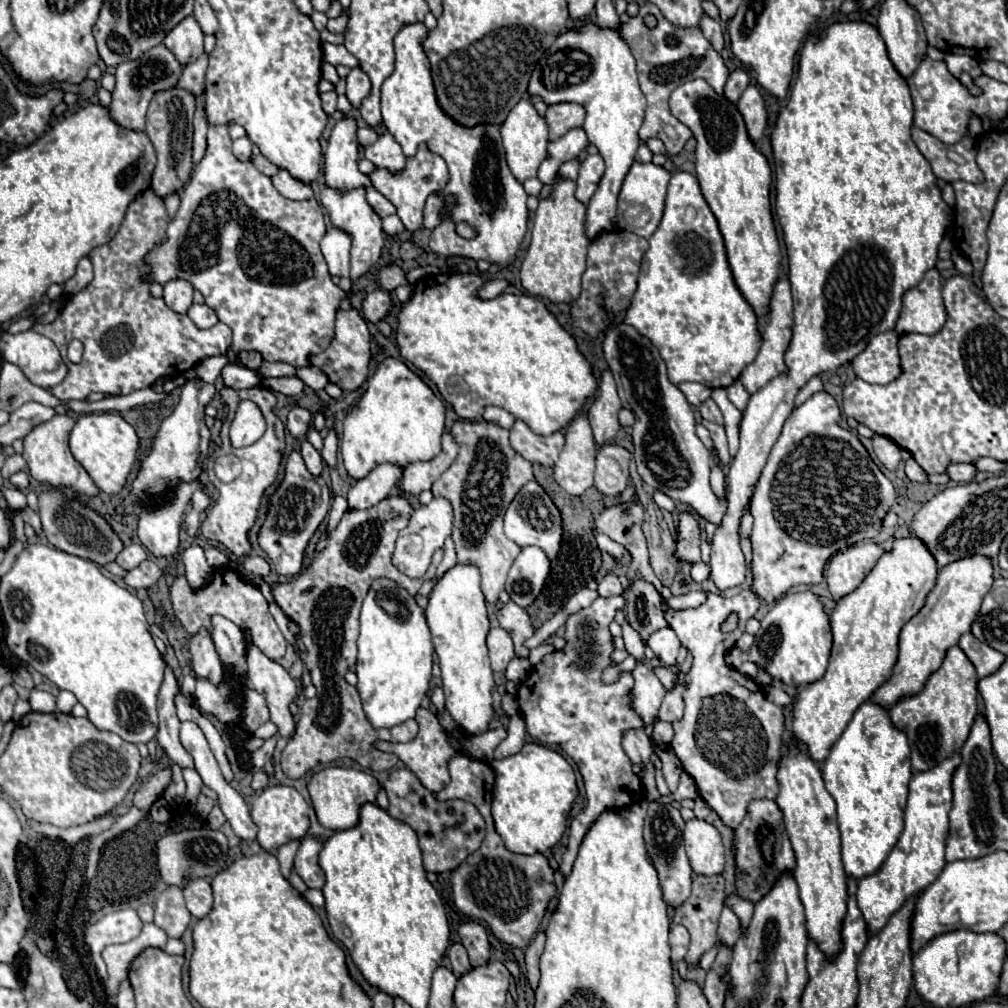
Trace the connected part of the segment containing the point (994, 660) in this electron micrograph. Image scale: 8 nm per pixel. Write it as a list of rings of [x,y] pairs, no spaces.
[[[966,632],[960,638],[958,646],[964,650],[964,654],[974,664],[974,668],[978,672],[978,678],[984,678],[984,676],[996,672],[1000,668],[1000,664],[1006,660],[1004,654],[1000,654],[998,650],[992,650],[988,644],[984,644],[978,638],[974,638],[972,632]]]

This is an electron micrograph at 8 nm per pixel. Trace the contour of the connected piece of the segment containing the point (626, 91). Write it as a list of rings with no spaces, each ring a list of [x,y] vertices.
[[[586,20],[584,24],[562,32],[556,42],[544,52],[532,72],[528,92],[542,96],[546,104],[576,102],[586,108],[584,130],[590,144],[600,150],[606,162],[606,172],[600,180],[600,186],[588,202],[586,234],[588,238],[596,238],[602,232],[614,230],[618,192],[624,176],[634,162],[640,144],[638,130],[646,110],[646,98],[638,88],[636,62],[632,52],[628,50],[628,44],[620,38],[618,30],[600,28],[596,26],[596,22]]]

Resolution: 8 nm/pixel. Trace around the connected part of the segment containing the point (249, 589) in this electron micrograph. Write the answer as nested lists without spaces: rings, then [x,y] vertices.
[[[218,568],[213,573],[213,579],[210,583],[202,586],[202,588],[198,588],[198,590],[192,590],[184,576],[178,576],[172,582],[172,586],[170,586],[172,610],[178,616],[180,624],[184,626],[184,630],[188,634],[196,634],[200,628],[208,628],[210,630],[212,628],[210,626],[210,616],[212,614],[222,614],[224,618],[232,620],[242,630],[246,630],[250,642],[256,644],[268,658],[272,658],[272,660],[282,658],[288,642],[284,640],[284,636],[278,630],[272,614],[268,612],[268,602],[264,600],[260,590],[254,584],[242,580],[238,576],[238,572],[234,572],[232,568]]]

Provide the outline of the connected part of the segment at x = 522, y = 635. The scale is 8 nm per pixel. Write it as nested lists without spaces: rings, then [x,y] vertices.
[[[508,602],[498,610],[498,622],[504,630],[508,630],[508,634],[514,640],[514,648],[516,648],[516,656],[528,656],[528,650],[522,646],[522,642],[526,638],[530,638],[534,634],[534,626],[530,624],[530,616],[528,612],[518,606],[516,602]]]

